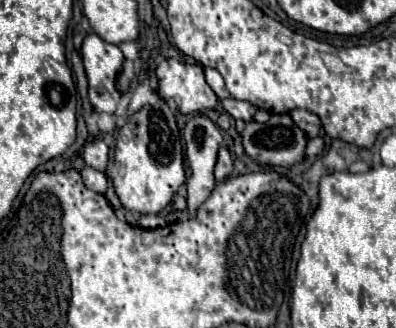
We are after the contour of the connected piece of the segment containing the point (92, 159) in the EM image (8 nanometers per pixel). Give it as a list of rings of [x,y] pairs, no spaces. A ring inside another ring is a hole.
[[[94,139],[94,141],[88,141],[86,147],[84,147],[84,163],[98,169],[98,171],[104,171],[106,169],[106,163],[108,163],[108,145],[102,141],[102,139]]]

